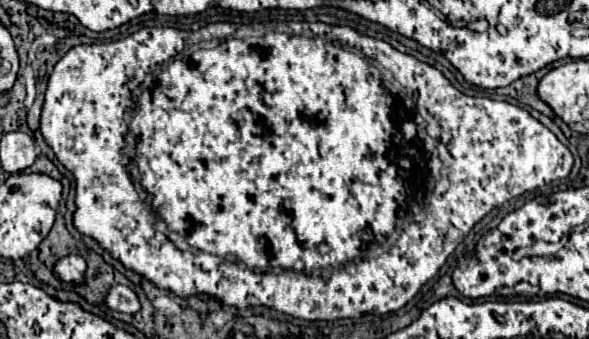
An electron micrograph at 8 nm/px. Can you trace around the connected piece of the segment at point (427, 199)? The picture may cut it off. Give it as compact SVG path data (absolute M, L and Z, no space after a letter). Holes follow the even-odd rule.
M291 21L291 22L289 22L289 23L288 23L288 24L289 24L289 27L290 27L290 28L291 28L291 30L292 30L292 32L293 32L293 33L294 33L294 34L296 34L296 35L293 35L293 33L277 33L277 31L275 31L275 33L267 33L267 35L263 35L263 37L251 37L251 39L233 39L233 37L232 37L232 33L235 33L235 32L236 32L236 31L237 31L237 29L238 29L238 27L239 27L239 25L237 25L237 24L235 24L235 27L232 27L232 23L228 23L228 22L217 22L217 23L208 23L208 24L207 24L207 25L205 25L205 26L204 26L204 27L202 27L202 28L200 28L200 29L199 29L199 30L198 30L198 31L195 31L195 32L192 32L192 31L183 31L183 30L179 30L179 29L176 29L176 28L171 28L171 27L143 27L143 28L141 28L141 29L139 29L139 31L137 31L137 33L133 33L133 35L129 35L129 37L125 37L125 38L123 38L123 39L119 39L119 40L116 40L116 41L107 41L107 42L95 42L95 43L93 43L93 44L90 44L90 45L87 45L87 44L81 44L81 45L75 45L75 47L71 47L71 49L69 49L69 51L67 51L67 53L65 53L65 55L63 55L63 57L61 57L61 59L59 59L59 61L57 61L57 65L55 65L55 67L53 67L53 73L51 73L51 75L49 75L49 81L47 81L47 91L45 91L45 103L43 103L43 111L41 111L41 127L39 127L39 131L41 131L41 135L43 135L43 139L45 139L45 141L47 141L47 145L49 145L49 147L51 147L51 149L53 149L53 153L55 153L55 157L57 157L57 161L59 161L59 163L61 163L61 165L63 165L63 167L65 167L65 169L67 169L67 171L71 171L71 173L73 173L73 177L75 177L75 183L77 183L77 185L75 185L75 207L77 207L77 209L75 209L75 213L73 213L73 225L75 225L75 229L77 229L77 231L79 231L79 233L83 233L83 235L87 235L87 237L93 237L93 239L95 239L95 241L97 241L97 243L99 243L99 245L101 245L101 247L103 247L103 249L105 249L105 251L109 251L109 253L111 253L111 257L113 257L113 259L117 259L117 261L121 261L121 263L123 263L123 265L125 265L125 267L127 267L127 269L131 269L131 271L135 271L135 273L139 273L139 275L143 275L143 277L145 277L145 279L147 279L147 281L151 281L151 283L153 283L153 285L155 285L155 287L159 287L159 289L165 289L165 291L171 291L171 293L175 293L175 295L177 295L177 297L195 297L195 295L209 295L209 297L213 297L213 299L217 299L217 301L221 301L221 303L223 303L223 305L231 305L231 307L237 307L237 309L247 309L247 307L259 307L259 305L263 305L263 307L269 307L269 309L275 309L275 311L279 311L279 313L285 313L285 315L291 315L291 317L297 317L297 319L305 319L305 321L335 321L335 319L345 319L345 317L361 317L361 315L365 315L365 313L373 313L373 315L383 315L383 313L391 313L391 311L397 311L397 309L401 309L401 307L403 307L403 305L405 305L405 303L409 303L409 301L411 301L411 299L413 299L413 297L415 297L415 295L417 295L417 293L419 293L419 289L421 289L421 287L423 287L423 285L425 285L425 283L427 283L427 281L429 281L429 279L431 279L431 277L435 277L435 275L437 275L437 271L439 271L439 269L441 269L441 267L443 267L443 263L445 263L445 261L447 261L447 257L449 257L449 255L451 255L451 253L453 253L453 251L455 251L455 249L457 249L457 245L459 245L459 243L461 243L461 241L463 241L463 239L465 239L465 237L467 237L467 235L469 235L469 231L471 231L471 229L473 229L473 227L475 227L475 223L479 223L479 221L481 221L481 219L483 219L483 217L485 217L485 215L487 215L487 213L489 213L489 211L491 211L491 209L495 209L495 208L497 208L497 207L500 207L500 206L502 206L502 205L503 205L503 204L504 204L504 203L506 203L506 202L507 202L507 201L509 201L509 199L513 199L513 197L518 197L518 196L520 196L520 195L522 195L522 194L523 194L523 193L525 193L525 192L527 192L527 191L528 191L528 192L531 192L531 191L534 191L534 190L535 190L535 189L537 189L537 188L539 188L539 187L541 187L541 186L543 186L543 185L547 185L547 183L551 183L551 181L555 181L555 179L563 179L563 177L567 177L567 175L569 175L569 171L571 171L571 167L573 167L573 155L571 155L571 151L569 151L569 149L567 149L567 147L565 147L565 145L563 145L563 143L561 143L561 141L559 141L559 139L557 139L557 137L555 137L555 135L553 135L553 133L551 133L551 131L549 131L549 129L547 129L547 127L545 127L545 125L543 125L543 123L539 123L539 121L537 121L537 119L535 119L535 117L531 117L531 113L529 113L529 111L527 111L527 109L523 109L523 107L519 107L519 105L511 105L511 103L507 103L507 101L501 101L501 100L495 100L495 99L492 99L492 98L489 98L489 97L476 97L476 96L475 96L475 97L469 97L469 95L465 95L465 93L461 93L461 91L457 91L457 89L455 89L455 87L453 87L453 85L451 85L451 81L449 81L449 79L447 79L447 77L445 77L445 75L443 75L443 73L441 73L441 71L439 71L439 69L435 69L435 67L431 67L431 65L427 65L427 63L421 63L421 61L418 61L418 60L417 60L417 59L415 59L415 57L413 57L413 56L411 56L411 55L409 55L409 54L405 54L405 53L401 53L401 52L400 52L400 51L398 51L398 50L396 50L396 49L395 49L395 48L393 48L393 47L391 47L391 45L389 45L389 43L385 43L385 41L379 41L379 39L373 39L373 37L365 37L365 35L361 35L361 33L359 33L359 31L355 31L355 29L351 29L351 27L347 27L347 25L329 25L329 24L325 24L325 23L322 23L322 22L314 22L314 23L308 23L308 22L300 22L300 21ZM304 30L311 30L311 31L313 31L313 33L315 33L315 35L319 35L319 37L305 37L305 35L300 35L300 34L301 34L301 33L302 33L302 32L303 32L303 31L304 31ZM214 39L217 39L217 40L221 40L221 39L222 39L222 40L223 40L223 39L225 39L225 41L221 41L221 43L219 43L219 45L217 45L217 47L211 47L211 49L205 49L205 47L203 47L203 49L199 49L199 51L197 51L197 47L199 47L199 45L195 45L195 43L203 43L203 42L206 42L206 41L212 41L212 40L214 40ZM369 57L371 57L371 59L373 59L373 60L375 60L375 61L376 61L376 62L377 62L377 63L378 63L378 64L379 64L379 65L380 65L380 66L381 66L381 67L384 67L384 68L390 68L390 70L391 70L391 72L392 72L392 74L393 74L393 76L394 76L394 77L395 77L395 79L396 79L396 80L397 80L397 81L398 81L398 82L400 82L400 83L401 83L401 85L403 85L403 86L404 86L404 87L405 87L405 89L407 89L407 93L405 93L405 89L399 89L399 83L397 83L397 85L395 85L395 81L391 81L391 87L389 87L389 79L385 79L385 75L383 75L383 73L381 73L381 71L379 71L379 67L377 67L377 65L375 65L375 63L373 63L373 61L371 61L371 59L369 59ZM165 61L167 61L167 67L165 67L165 69L161 69L161 71L159 71L159 73L157 73L157 77L155 77L155 83L153 83L153 87L151 87L151 89L143 89L143 91L141 91L141 93L139 93L139 95L137 95L137 99L135 99L135 109L133 109L133 117L131 117L131 123L129 123L129 131L127 131L127 123L125 123L125 121L123 121L123 113L125 113L125 111L129 111L129 109L131 109L131 107L133 107L133 101L131 101L131 91L133 91L133 89L135 89L135 87L137 87L137 85L139 85L139 83L141 83L141 81L143 81L143 79L145 79L145 75L147 75L147 73L149 73L149 71L151 71L151 69L155 69L155 67L157 67L157 65L161 65L161 63L165 63ZM417 103L419 103L419 106L423 106L423 107L425 107L425 108L426 108L426 109L427 109L427 111L428 111L428 112L429 112L429 113L430 113L430 114L431 114L431 115L433 115L433 117L435 117L435 119L437 119L437 126L433 126L433 125L435 125L435 122L434 122L434 121L433 121L433 120L432 120L432 121L428 121L428 124L429 124L429 126L428 126L428 127L429 127L429 133L430 133L430 135L431 135L431 136L432 136L432 137L435 137L435 138L436 138L436 137L439 137L439 135L440 135L440 133L441 133L441 129L443 129L443 139L441 139L441 141L443 141L443 143L445 143L445 145L447 145L447 149L449 149L449 153L451 153L451 155L453 155L453 163L451 163L451 167L449 167L449 169L441 169L441 173L443 173L443 175L441 175L441 177L437 177L437 179L435 179L435 177L431 177L431 153L429 153L429 151L431 151L431 143L433 143L433 139L431 139L431 137L429 137L429 135L427 135L427 127L425 127L425 133L421 133L421 131L419 131L419 129L421 129L421 127L423 127L423 123L421 123L421 115L419 115L419 117L417 117L417 111L415 111L415 109L419 109L419 107L417 107ZM125 133L127 133L127 141L129 141L129 145L131 145L131 147L133 147L133 149L135 149L135 157L133 157L133 161L135 161L135 165L137 165L137 169L139 169L139 179L137 179L137 181L139 181L139 185L141 185L141 187L143 187L143 189L145 189L145 191L147 191L147 193L149 193L149 195L147 195L147 197L145 197L145 201L147 201L147 203L149 203L149 205L151 205L151 207L149 207L149 205L147 205L147 203L145 203L145 201L141 201L141 199L139 199L139 197L137 197L137 189L135 189L135 185L133 185L133 179L131 179L131 177L129 177L129 171L127 171L127 167L125 167L125 165L127 165L127 159L123 159L123 155L121 155L121 149L123 149L123 147L125 147ZM155 213L157 213L157 217L159 217L159 219L163 219L163 221L165 221L165 225L167 225L167 229L169 229L169 231L175 231L175 233L179 233L179 235L183 235L183 233L185 233L185 241L187 241L187 243L189 243L189 245L191 245L191 247L193 247L193 249L197 249L197 251L203 251L203 253L181 253L181 251L179 251L179 249L177 249L177 247L175 247L175 245L173 245L173 243L171 243L171 241L169 241L169 239L167 239L167 237L165 237L165 235L163 235L163 233L159 233L159 231L157 231L157 229L155 229L155 227L153 227L153 225L155 225L155 223L157 223L157 219L155 219Z

